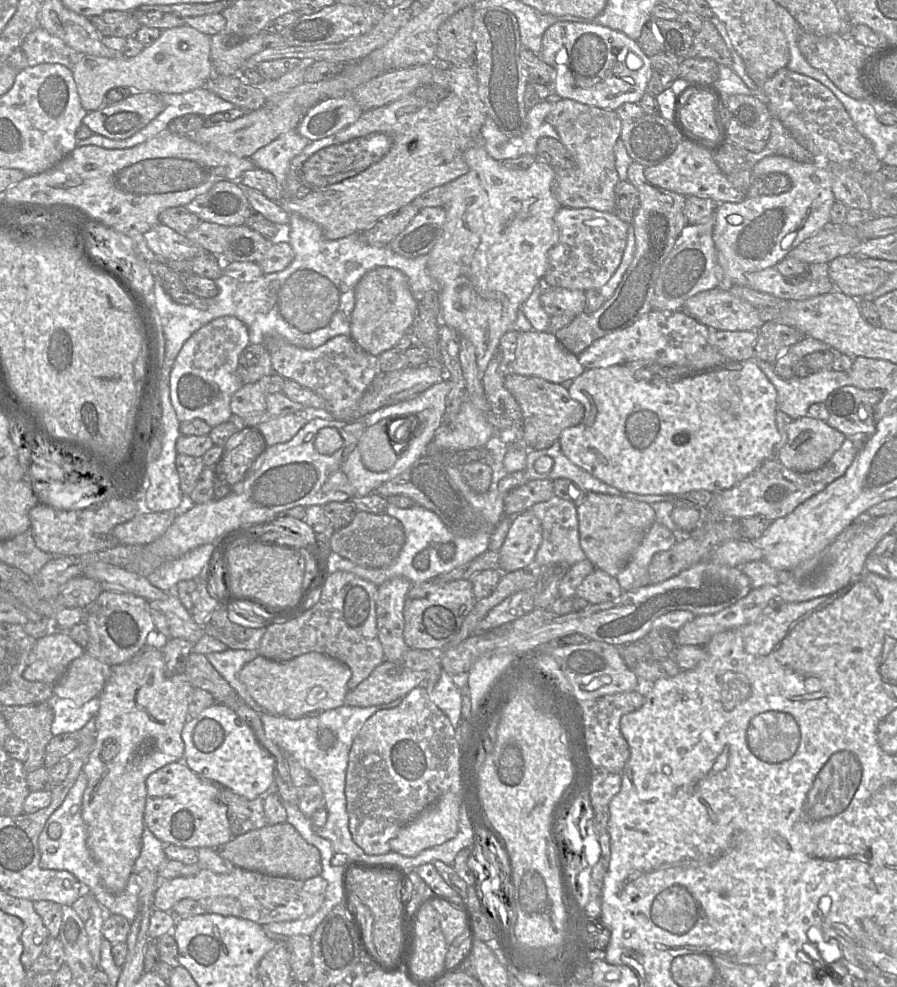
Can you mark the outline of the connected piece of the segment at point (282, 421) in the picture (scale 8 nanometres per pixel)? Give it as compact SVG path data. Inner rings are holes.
M326 409L308 410L300 414L272 417L270 420L253 425L262 432L268 446L290 441L307 423L314 418L328 418Z

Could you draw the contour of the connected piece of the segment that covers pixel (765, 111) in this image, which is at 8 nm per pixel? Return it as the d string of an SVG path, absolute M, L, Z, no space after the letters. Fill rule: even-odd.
M743 94L726 96L726 104L730 113L727 124L729 141L751 152L762 151L771 133L772 114L767 104L755 95Z

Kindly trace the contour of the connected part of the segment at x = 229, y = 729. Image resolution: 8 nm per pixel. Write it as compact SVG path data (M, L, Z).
M214 703L200 712L195 718L189 718L181 732L184 742L185 764L196 774L213 781L218 786L230 789L249 800L264 797L274 786L274 760L258 743L253 730L235 713L223 704Z

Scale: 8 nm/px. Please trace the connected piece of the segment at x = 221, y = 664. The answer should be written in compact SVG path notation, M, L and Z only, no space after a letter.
M228 648L225 651L208 653L205 656L244 701L246 696L251 695L244 683L239 679L239 673L245 664L258 655L258 650L234 650Z

